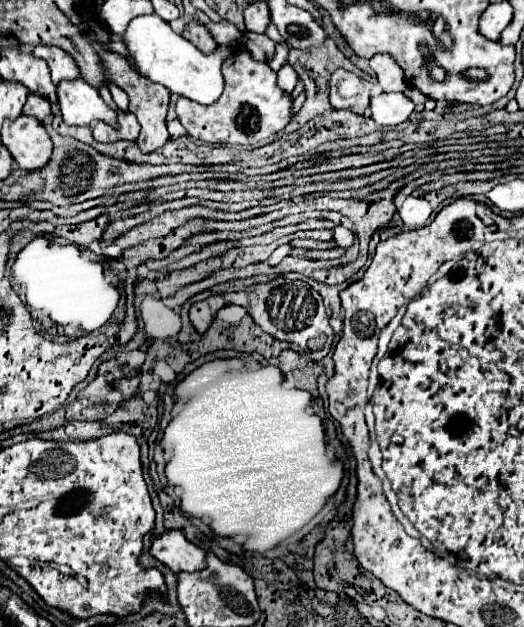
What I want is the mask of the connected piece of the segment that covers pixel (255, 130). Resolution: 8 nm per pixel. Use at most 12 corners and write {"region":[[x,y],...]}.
{"region":[[238,50],[216,104],[178,100],[188,136],[258,146],[292,120],[276,72]]}

